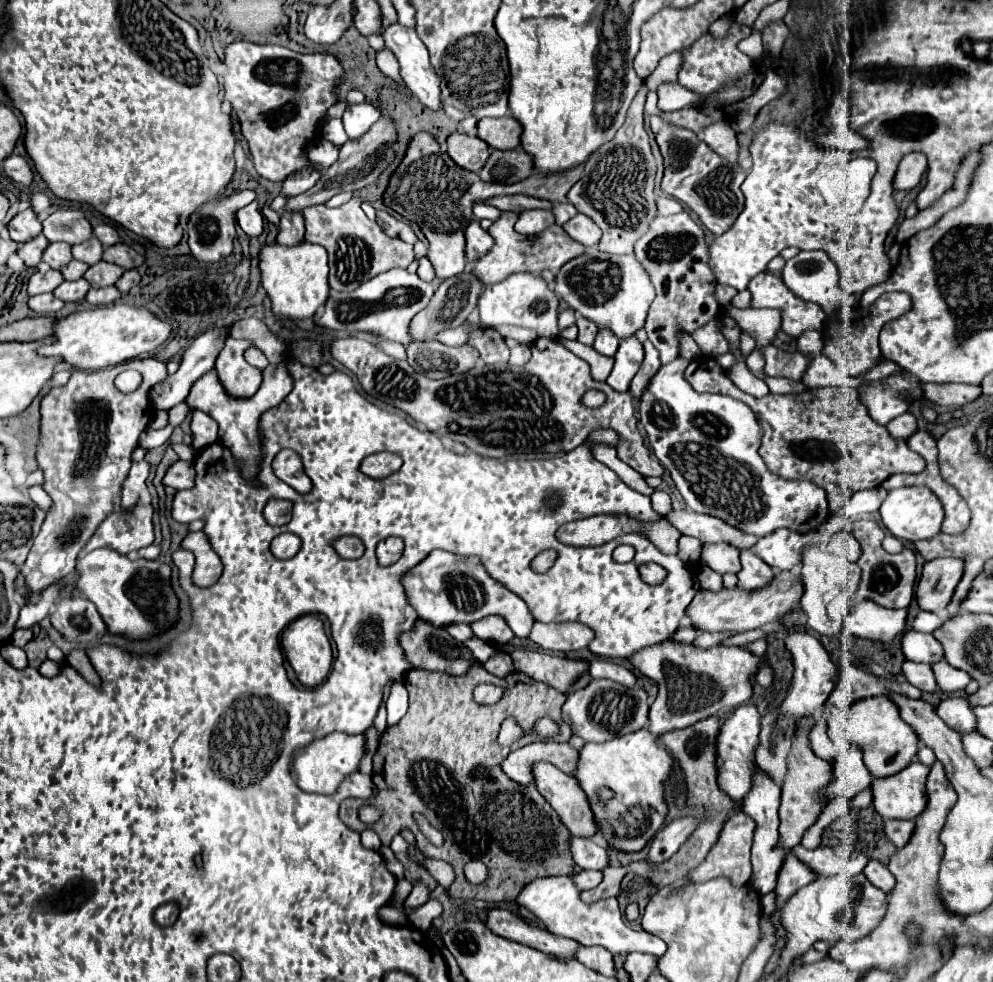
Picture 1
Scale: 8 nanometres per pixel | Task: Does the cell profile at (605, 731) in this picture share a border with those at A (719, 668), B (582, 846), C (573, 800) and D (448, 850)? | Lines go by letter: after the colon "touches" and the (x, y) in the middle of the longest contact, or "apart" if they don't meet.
A: touches (648, 713)
B: apart
C: apart
D: touches (562, 718)

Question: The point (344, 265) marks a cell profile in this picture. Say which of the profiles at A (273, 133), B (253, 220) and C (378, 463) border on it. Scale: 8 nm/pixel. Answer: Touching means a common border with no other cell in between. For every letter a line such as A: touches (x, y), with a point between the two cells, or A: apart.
A: apart
B: apart
C: apart

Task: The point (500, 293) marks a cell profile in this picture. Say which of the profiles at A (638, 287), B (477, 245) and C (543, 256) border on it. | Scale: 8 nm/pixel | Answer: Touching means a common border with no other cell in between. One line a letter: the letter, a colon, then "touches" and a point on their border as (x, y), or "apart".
A: touches (557, 295)
B: apart
C: touches (513, 273)

